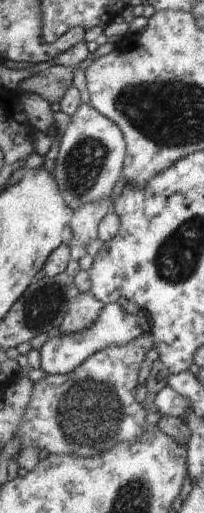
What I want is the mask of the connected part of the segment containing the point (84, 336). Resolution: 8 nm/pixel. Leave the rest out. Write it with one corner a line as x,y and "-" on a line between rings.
118,302
104,304
96,322
92,326
88,326
86,330
82,330
78,334
74,334
74,332
72,334
60,334
60,336
46,340
39,351
42,370
46,374
68,374
96,352
100,352
108,346
128,344
128,342
136,340
140,334
144,333
137,319
135,314
126,312

